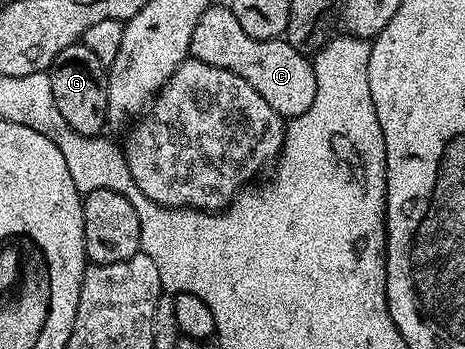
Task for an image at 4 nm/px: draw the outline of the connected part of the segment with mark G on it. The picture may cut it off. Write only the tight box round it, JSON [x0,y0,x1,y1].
[49,44,108,138]

